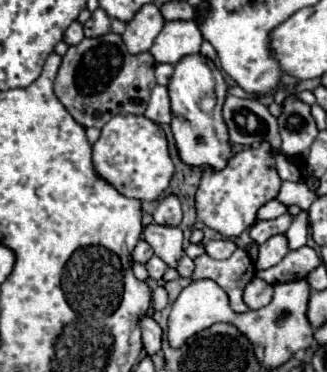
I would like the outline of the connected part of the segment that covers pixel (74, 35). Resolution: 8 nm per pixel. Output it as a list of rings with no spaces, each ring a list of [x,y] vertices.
[[[73,22],[73,24],[65,30],[63,40],[65,40],[67,46],[77,46],[77,44],[83,40],[83,26],[81,26],[79,22]]]

